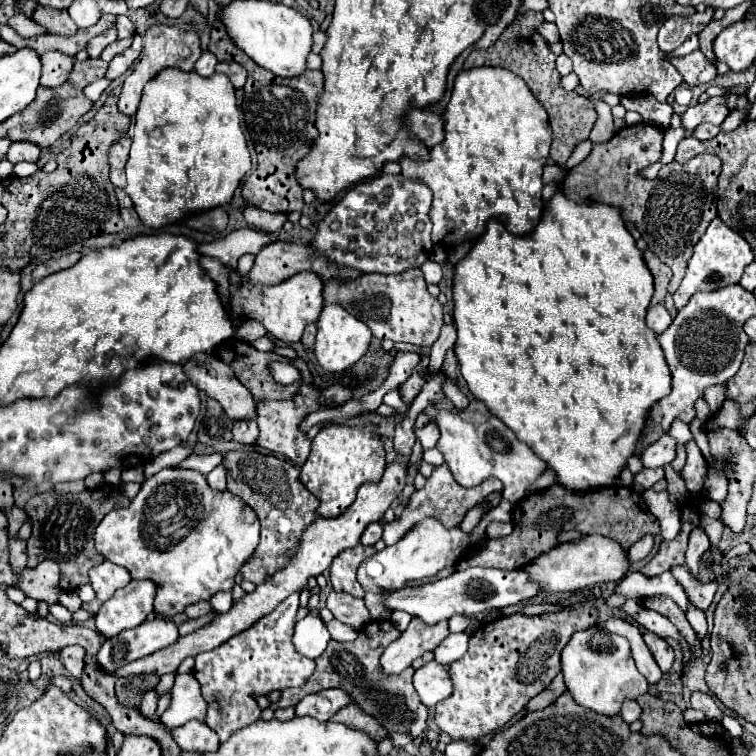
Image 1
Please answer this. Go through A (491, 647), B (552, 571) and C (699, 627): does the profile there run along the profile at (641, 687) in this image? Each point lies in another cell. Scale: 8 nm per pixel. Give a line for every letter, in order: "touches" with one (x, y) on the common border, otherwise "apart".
A: touches (568, 641)
B: apart
C: apart

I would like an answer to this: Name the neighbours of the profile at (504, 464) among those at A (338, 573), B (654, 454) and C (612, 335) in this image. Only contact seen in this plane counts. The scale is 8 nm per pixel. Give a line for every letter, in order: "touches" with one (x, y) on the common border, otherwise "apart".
A: apart
B: apart
C: touches (513, 432)

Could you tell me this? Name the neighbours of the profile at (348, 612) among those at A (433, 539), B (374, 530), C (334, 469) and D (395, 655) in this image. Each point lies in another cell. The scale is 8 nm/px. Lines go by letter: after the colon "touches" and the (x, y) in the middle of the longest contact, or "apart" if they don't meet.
A: touches (367, 609)
B: apart
C: apart
D: apart

